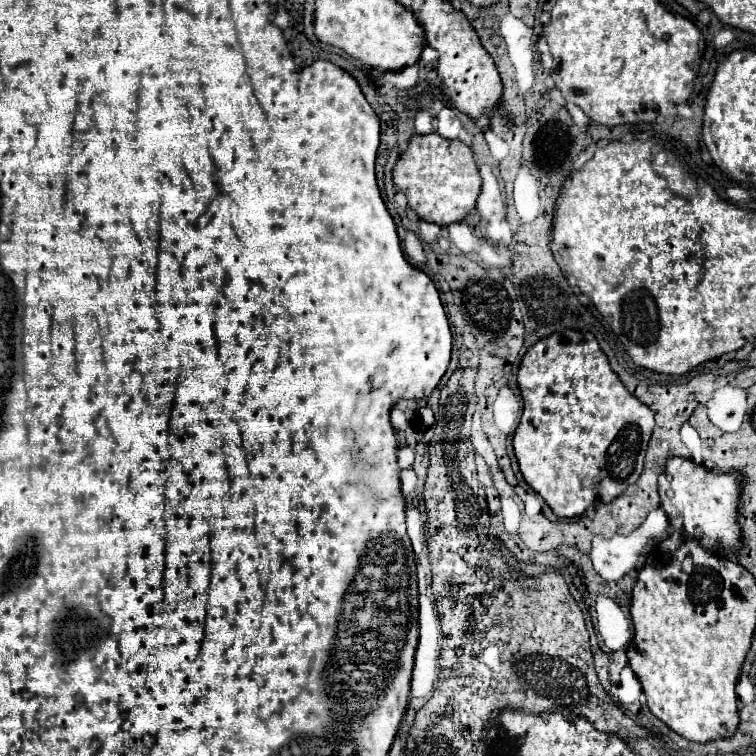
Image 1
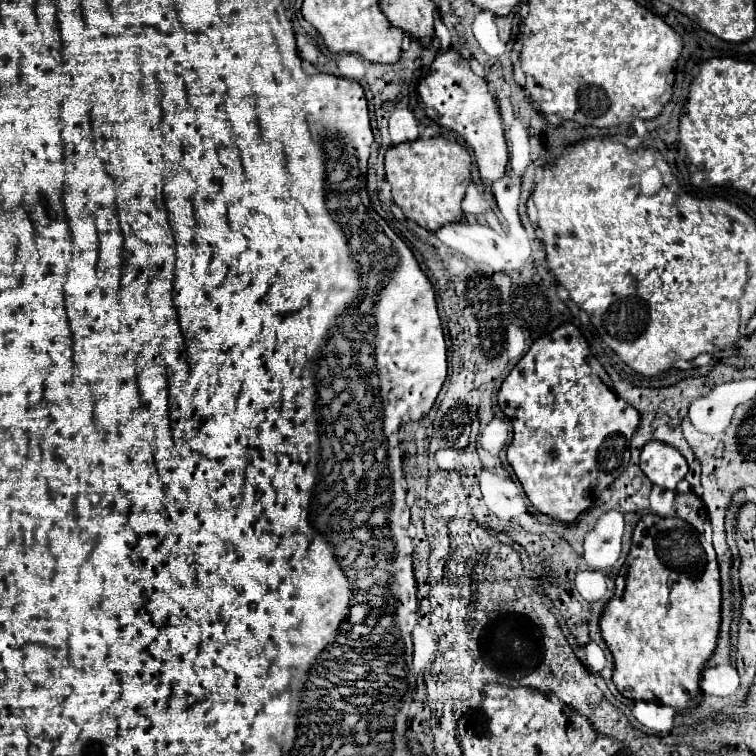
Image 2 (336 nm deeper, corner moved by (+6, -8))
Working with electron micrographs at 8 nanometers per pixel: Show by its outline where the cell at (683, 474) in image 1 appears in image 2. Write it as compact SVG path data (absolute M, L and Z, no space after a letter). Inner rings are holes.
M650 441L644 445L640 467L644 475L662 489L676 489L688 473L686 459L674 447L660 441Z

